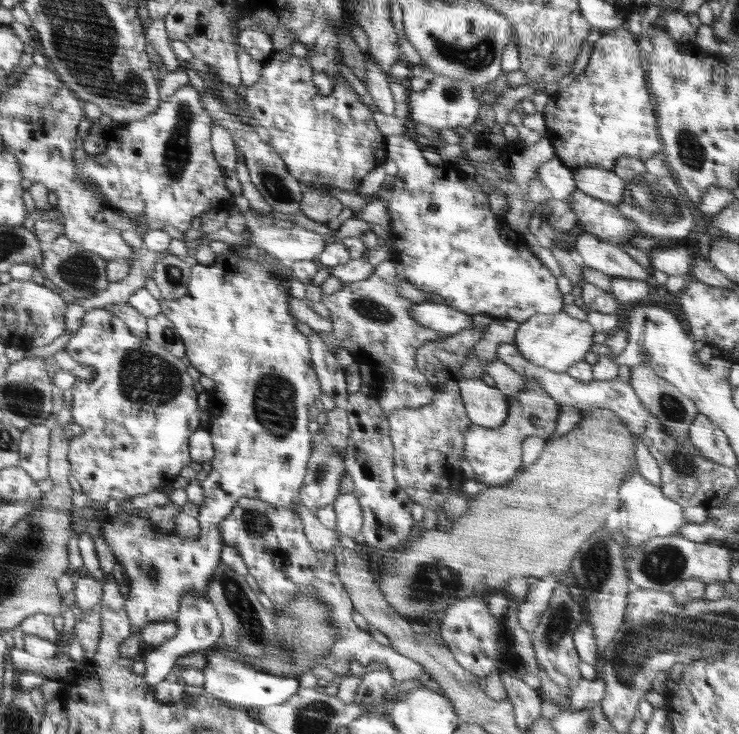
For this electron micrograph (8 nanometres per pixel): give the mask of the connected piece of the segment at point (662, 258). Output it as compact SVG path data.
M656 247L649 255L651 270L661 270L667 275L688 275L692 270L692 258L686 247Z

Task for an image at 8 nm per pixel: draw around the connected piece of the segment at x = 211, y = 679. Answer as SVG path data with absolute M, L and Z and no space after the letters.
M214 649L205 652L208 665L204 673L204 690L216 698L227 702L234 707L247 709L248 712L263 709L265 706L275 705L288 700L299 689L299 679L288 676L266 674L260 670L254 670L242 662L228 660L224 653Z

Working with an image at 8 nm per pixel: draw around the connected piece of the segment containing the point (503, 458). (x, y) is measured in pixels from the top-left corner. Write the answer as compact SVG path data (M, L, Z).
M523 377L523 390L508 399L508 415L498 427L484 427L472 423L464 431L465 458L472 466L476 481L487 485L508 483L522 468L522 443L529 436L549 440L561 413L561 406L551 398L538 381L532 377Z

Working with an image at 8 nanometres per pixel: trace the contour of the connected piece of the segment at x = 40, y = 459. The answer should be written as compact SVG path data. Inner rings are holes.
M43 423L28 426L21 431L18 445L18 466L22 467L34 482L48 478L50 429Z

